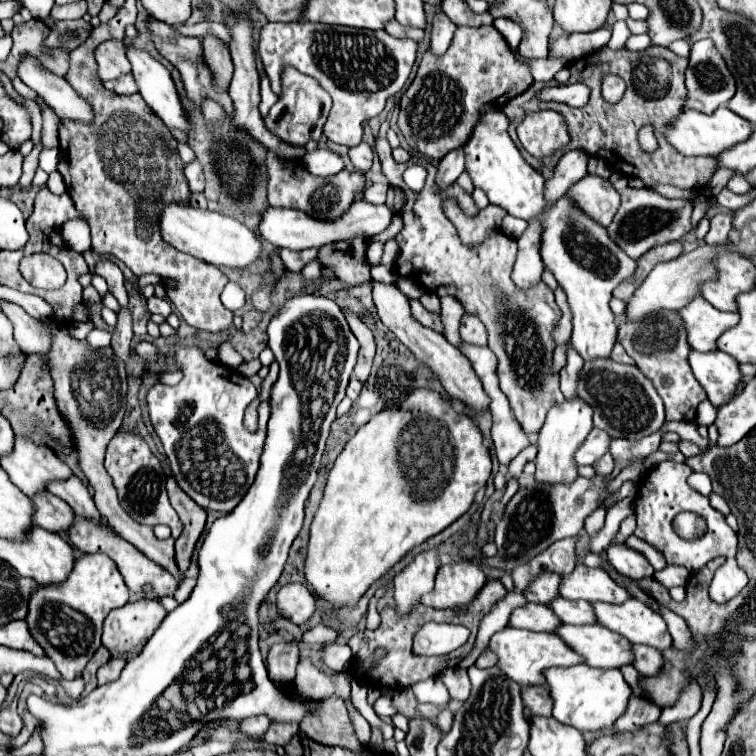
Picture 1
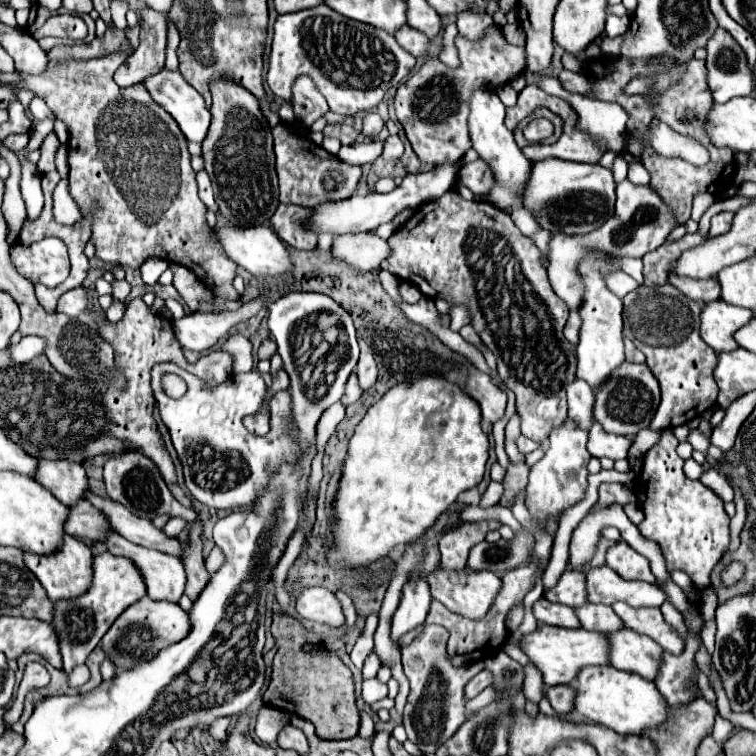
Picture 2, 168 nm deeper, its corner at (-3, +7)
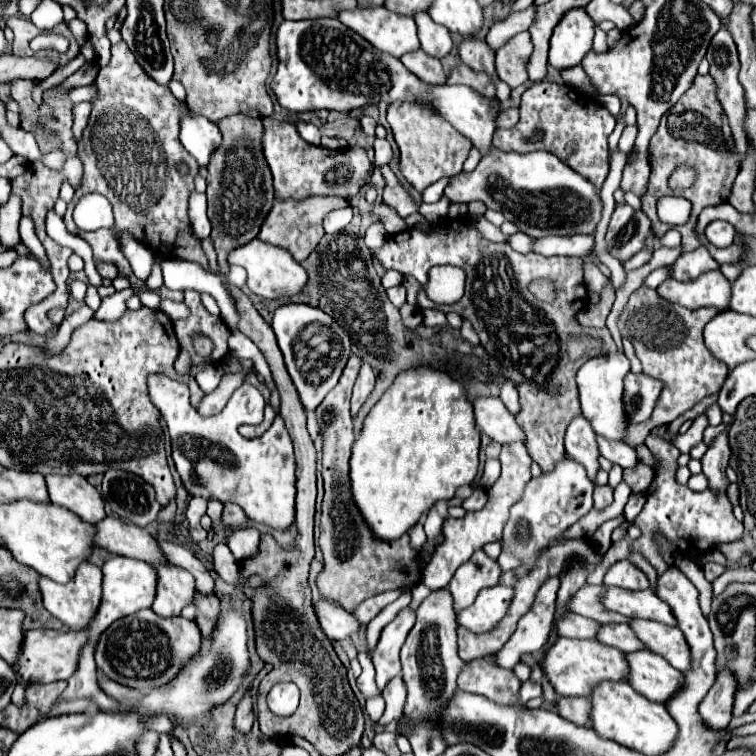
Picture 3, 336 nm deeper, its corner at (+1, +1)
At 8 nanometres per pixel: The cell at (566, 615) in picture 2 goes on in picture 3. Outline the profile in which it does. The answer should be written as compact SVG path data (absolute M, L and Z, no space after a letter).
M565 613L555 621L555 631L561 637L571 637L571 639L595 639L599 623L575 613Z

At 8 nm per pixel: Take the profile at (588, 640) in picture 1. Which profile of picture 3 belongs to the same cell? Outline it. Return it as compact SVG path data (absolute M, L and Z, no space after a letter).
M641 649L635 653L627 653L625 657L629 663L625 681L647 699L665 703L681 687L681 671L671 667L661 655L651 653L649 649Z

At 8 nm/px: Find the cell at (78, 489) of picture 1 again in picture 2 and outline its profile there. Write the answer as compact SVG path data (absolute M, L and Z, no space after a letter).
M87 493L87 499L107 515L113 529L119 535L123 535L125 539L129 539L137 545L149 547L149 549L157 549L161 553L183 557L181 541L177 537L165 535L151 521L145 521L145 519L129 513L129 509L125 509L123 505L117 505L115 501L109 501L109 499L101 499L95 493Z

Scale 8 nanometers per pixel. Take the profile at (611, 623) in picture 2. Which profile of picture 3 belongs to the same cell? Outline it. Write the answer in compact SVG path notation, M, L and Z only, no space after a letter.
M609 623L609 625L601 625L597 631L597 641L617 647L623 653L631 653L631 651L639 651L643 649L641 641L635 637L635 633L631 631L631 627L627 623Z

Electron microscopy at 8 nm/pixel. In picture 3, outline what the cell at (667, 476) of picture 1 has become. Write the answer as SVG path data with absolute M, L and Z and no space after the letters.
M649 435L645 439L645 445L651 449L657 467L655 467L655 491L647 497L643 511L637 515L635 525L641 529L641 537L635 539L631 545L637 553L645 555L647 561L655 567L655 571L661 575L669 569L669 563L661 555L661 545L657 541L657 535L667 539L673 547L677 547L681 553L697 557L699 553L709 553L715 549L719 543L729 543L741 537L743 533L743 523L739 523L733 517L731 503L725 493L715 493L715 491L705 491L705 493L695 493L685 485L679 485L675 481L675 471L677 471L677 457L679 449L673 447L671 441L667 441L661 435Z

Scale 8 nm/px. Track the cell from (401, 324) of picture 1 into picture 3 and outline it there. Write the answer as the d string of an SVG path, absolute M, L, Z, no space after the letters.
M477 397L473 401L477 427L497 443L525 441L525 433L517 427L515 417L507 411L499 397Z

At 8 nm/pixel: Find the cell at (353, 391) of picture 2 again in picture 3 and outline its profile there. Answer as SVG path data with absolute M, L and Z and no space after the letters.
M351 355L347 367L337 383L337 387L323 399L317 407L317 419L323 421L323 481L325 481L325 497L323 497L323 513L321 513L321 535L319 547L323 551L325 567L317 577L317 587L321 595L329 601L337 601L347 611L353 611L363 599L373 597L377 593L411 587L419 581L419 565L421 553L413 551L409 545L409 535L393 543L379 543L371 531L365 527L357 507L351 499L349 487L349 457L351 445L355 441L351 413L349 413L349 399L353 391L355 377L359 373L361 359Z

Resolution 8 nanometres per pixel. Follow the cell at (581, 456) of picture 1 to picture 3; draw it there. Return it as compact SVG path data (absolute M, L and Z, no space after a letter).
M597 435L597 445L599 445L599 453L609 459L615 465L625 467L635 467L637 465L637 453L633 447L629 447L625 441L613 441L613 439L601 439L601 435Z

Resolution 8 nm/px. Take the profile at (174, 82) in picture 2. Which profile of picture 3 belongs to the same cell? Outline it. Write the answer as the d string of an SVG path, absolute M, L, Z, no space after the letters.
M183 103L179 139L181 139L181 145L197 159L197 163L205 167L209 163L211 153L221 143L221 133L213 121L205 119L203 115L197 115Z

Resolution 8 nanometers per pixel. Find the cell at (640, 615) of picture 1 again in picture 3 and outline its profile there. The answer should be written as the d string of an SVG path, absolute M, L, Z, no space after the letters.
M631 619L629 627L649 651L665 657L679 671L689 669L689 645L677 627L647 619Z

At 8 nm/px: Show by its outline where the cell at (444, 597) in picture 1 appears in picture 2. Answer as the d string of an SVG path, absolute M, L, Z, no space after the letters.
M435 569L429 577L427 577L429 589L431 589L431 597L441 601L449 611L479 621L487 615L489 607L493 605L493 599L497 597L497 591L501 589L501 579L495 573L489 571L481 571L481 573L465 573L465 571L441 571Z

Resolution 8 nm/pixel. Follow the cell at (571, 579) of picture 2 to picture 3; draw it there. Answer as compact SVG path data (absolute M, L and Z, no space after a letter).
M583 585L575 595L573 599L569 599L567 603L567 609L577 613L577 615L583 615L583 617L589 617L589 619L595 619L599 623L627 623L629 619L619 615L619 613L611 613L607 611L601 603L599 603L599 595L603 593L601 587L595 587L595 585Z

